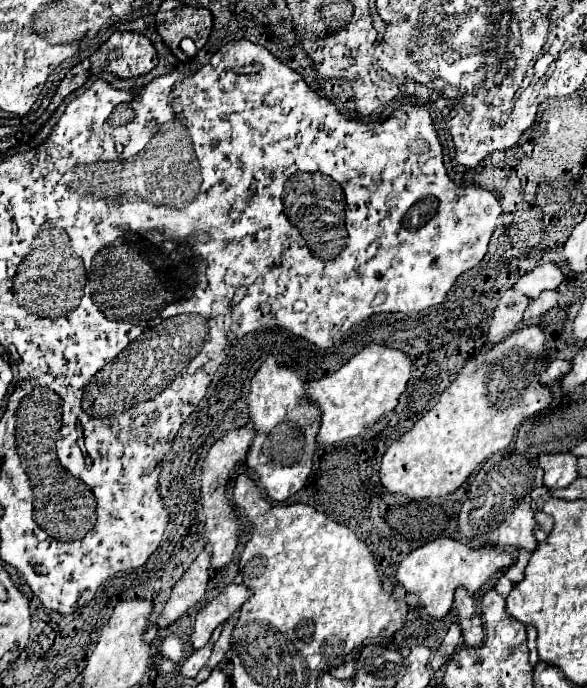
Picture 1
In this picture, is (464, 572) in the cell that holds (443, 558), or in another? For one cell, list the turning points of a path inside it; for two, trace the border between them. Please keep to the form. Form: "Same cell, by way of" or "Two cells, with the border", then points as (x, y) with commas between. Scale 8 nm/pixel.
Same cell, by way of (452, 563)

